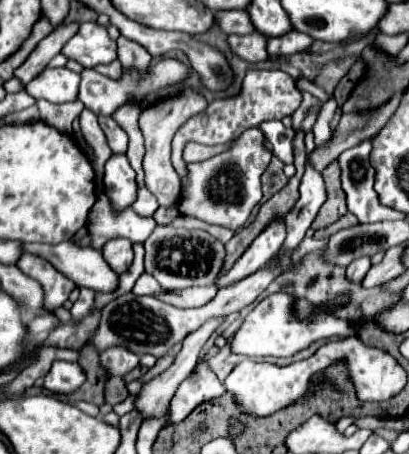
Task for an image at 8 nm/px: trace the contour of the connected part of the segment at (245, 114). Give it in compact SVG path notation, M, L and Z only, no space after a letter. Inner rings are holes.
M271 69L271 71L247 71L241 83L241 91L235 97L227 99L215 99L207 105L205 111L193 115L185 127L181 127L175 137L173 137L173 167L179 171L181 177L181 191L187 185L187 163L181 157L183 145L187 141L195 141L201 145L219 145L237 139L243 131L251 127L259 127L263 121L269 119L283 119L287 115L293 115L295 109L301 105L303 95L297 89L295 81L281 69Z

